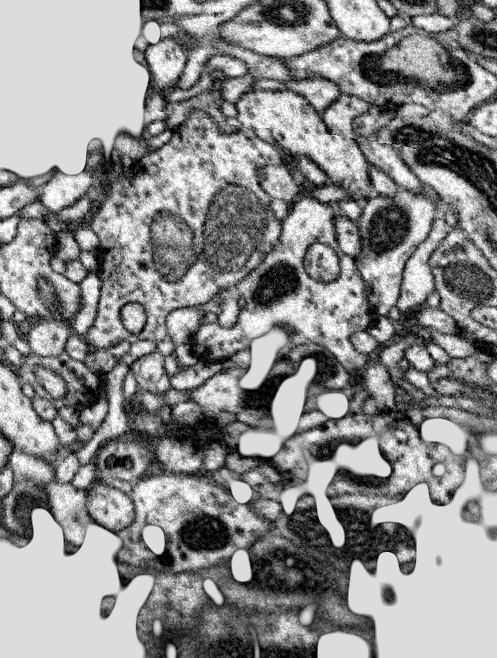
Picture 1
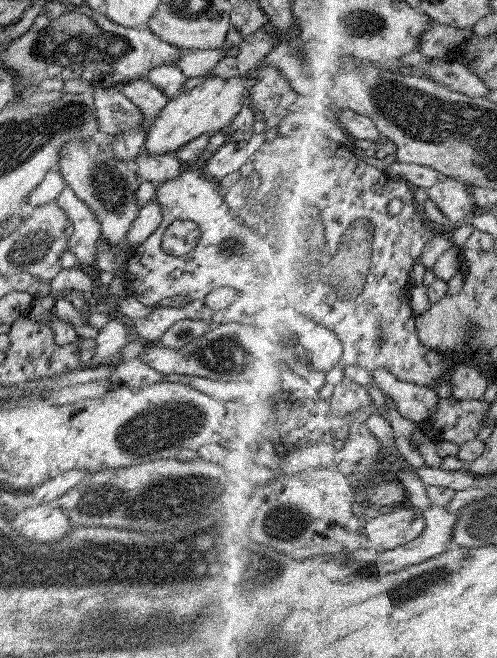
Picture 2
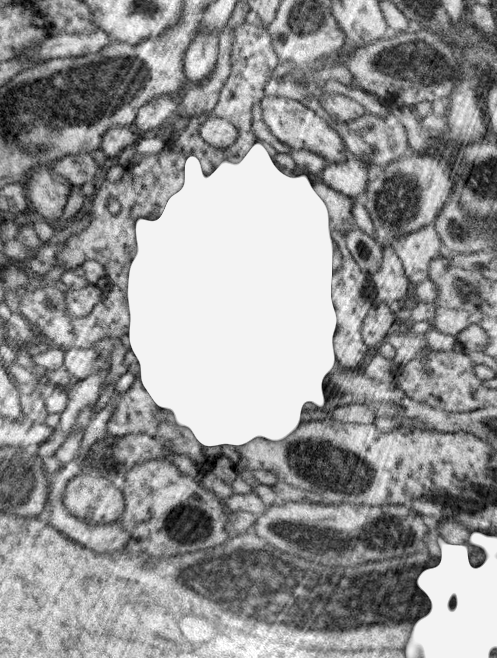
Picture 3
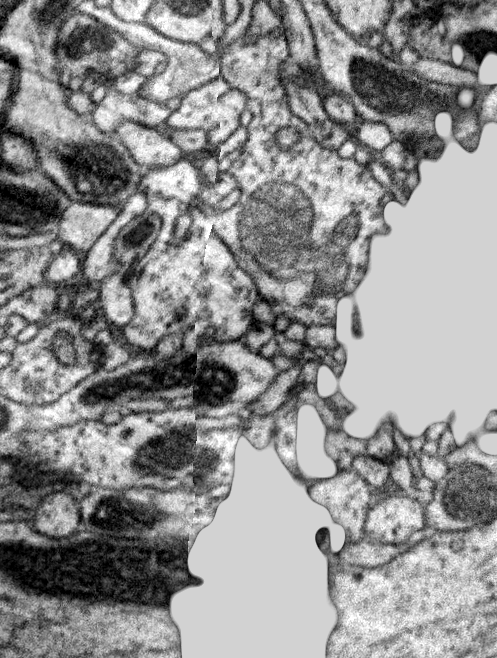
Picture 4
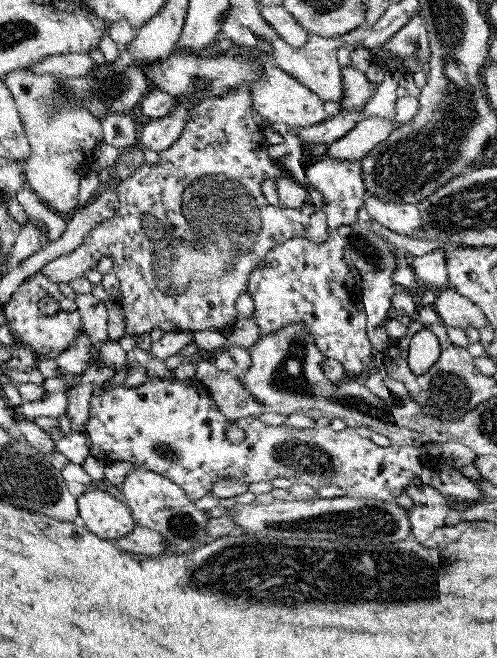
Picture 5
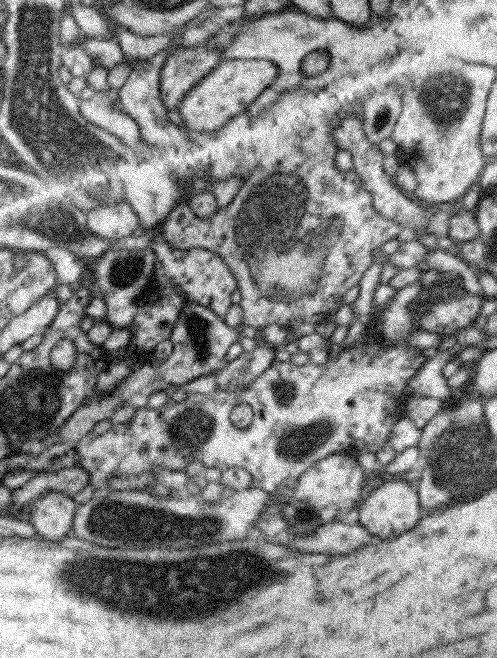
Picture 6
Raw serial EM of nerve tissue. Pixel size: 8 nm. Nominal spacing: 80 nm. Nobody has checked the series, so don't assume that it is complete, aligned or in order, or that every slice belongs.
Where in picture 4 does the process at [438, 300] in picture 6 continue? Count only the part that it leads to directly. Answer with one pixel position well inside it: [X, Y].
[290, 198]

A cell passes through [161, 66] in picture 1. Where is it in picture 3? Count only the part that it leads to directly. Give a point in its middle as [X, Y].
[200, 59]

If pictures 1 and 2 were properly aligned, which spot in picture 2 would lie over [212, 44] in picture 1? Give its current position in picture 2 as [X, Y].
[275, 59]

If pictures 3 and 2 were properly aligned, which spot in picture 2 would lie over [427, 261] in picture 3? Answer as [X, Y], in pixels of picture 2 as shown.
[70, 224]

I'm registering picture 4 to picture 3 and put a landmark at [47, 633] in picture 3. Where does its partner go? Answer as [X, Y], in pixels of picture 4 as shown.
[430, 642]

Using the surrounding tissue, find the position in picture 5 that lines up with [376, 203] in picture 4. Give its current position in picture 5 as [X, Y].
[122, 206]

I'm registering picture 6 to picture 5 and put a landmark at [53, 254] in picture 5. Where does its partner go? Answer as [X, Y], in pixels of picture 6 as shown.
[445, 246]

